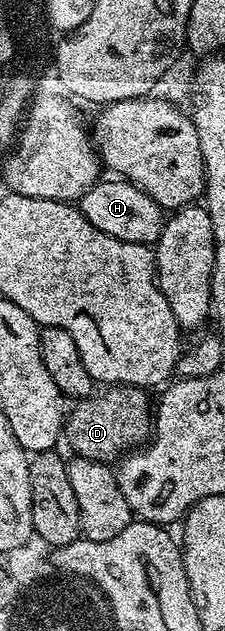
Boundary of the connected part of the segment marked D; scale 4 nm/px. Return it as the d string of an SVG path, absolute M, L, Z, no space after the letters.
M115 385L77 401L65 421L64 438L72 452L91 460L112 462L141 447L152 432L149 393L132 385Z

